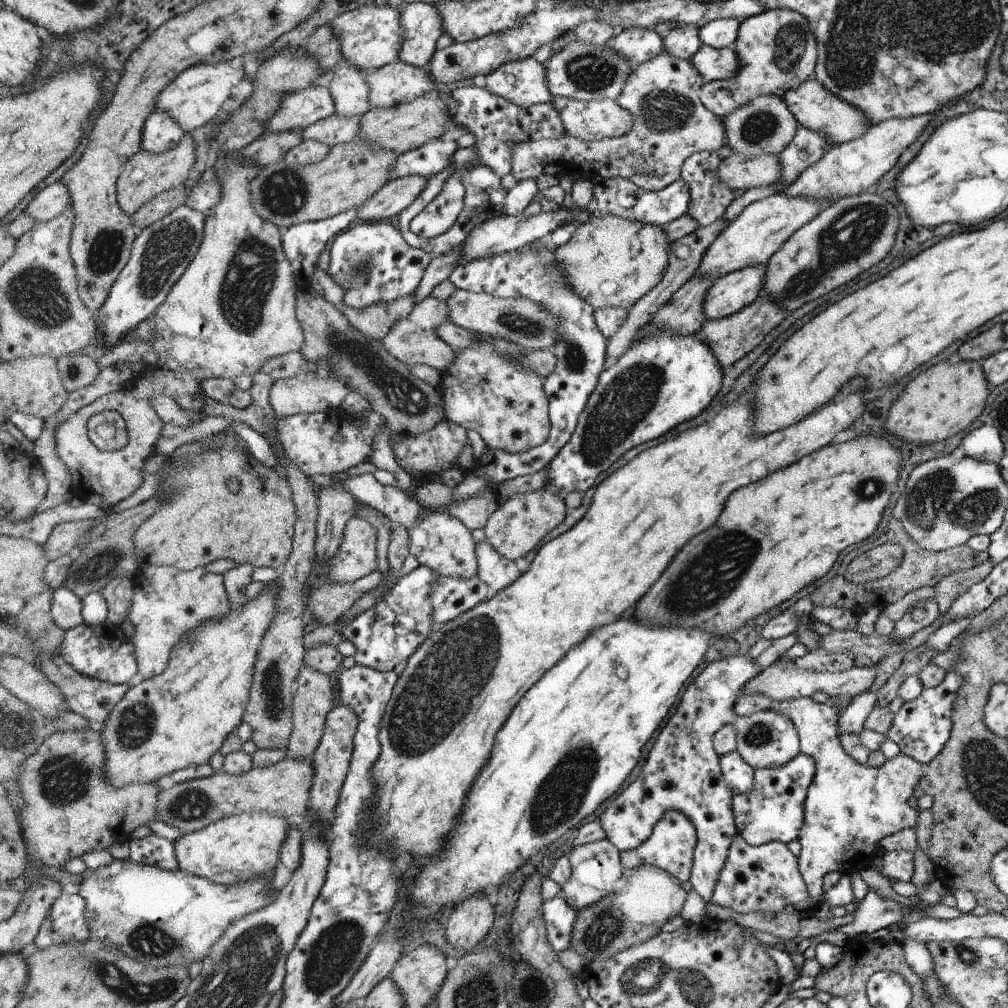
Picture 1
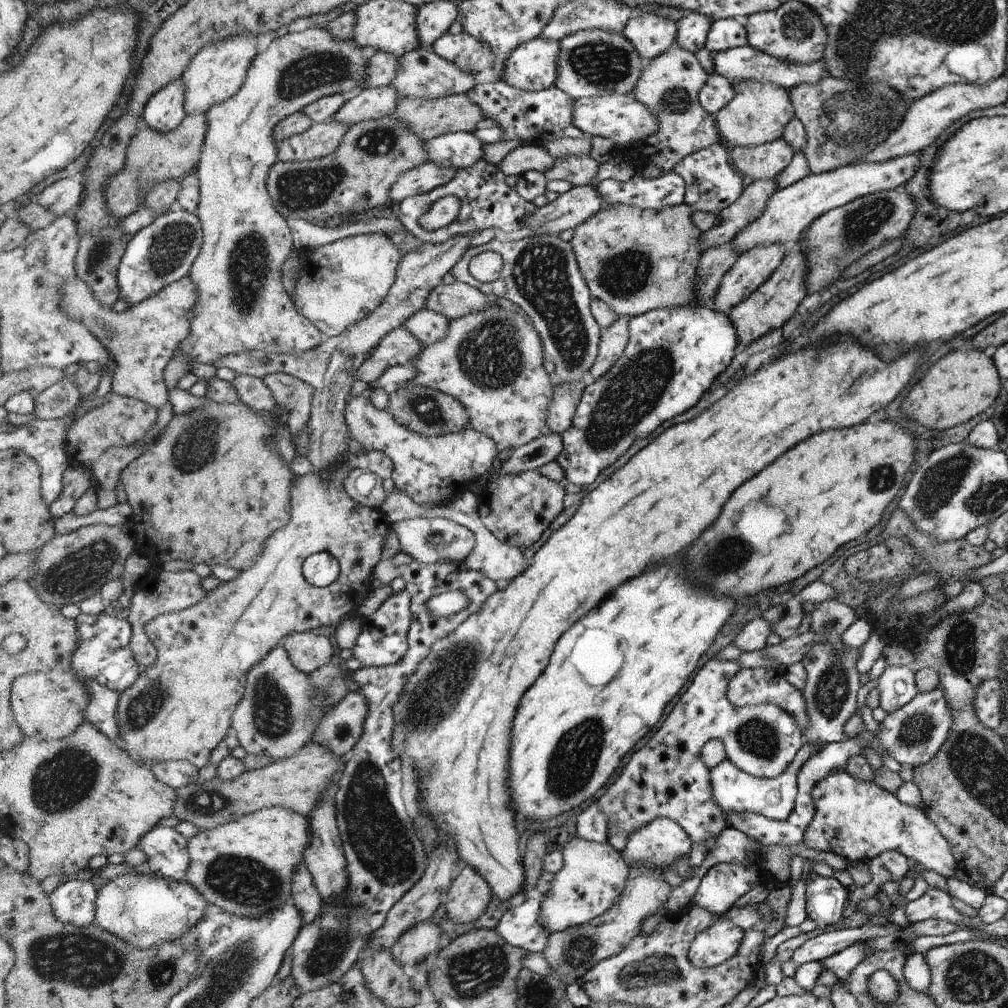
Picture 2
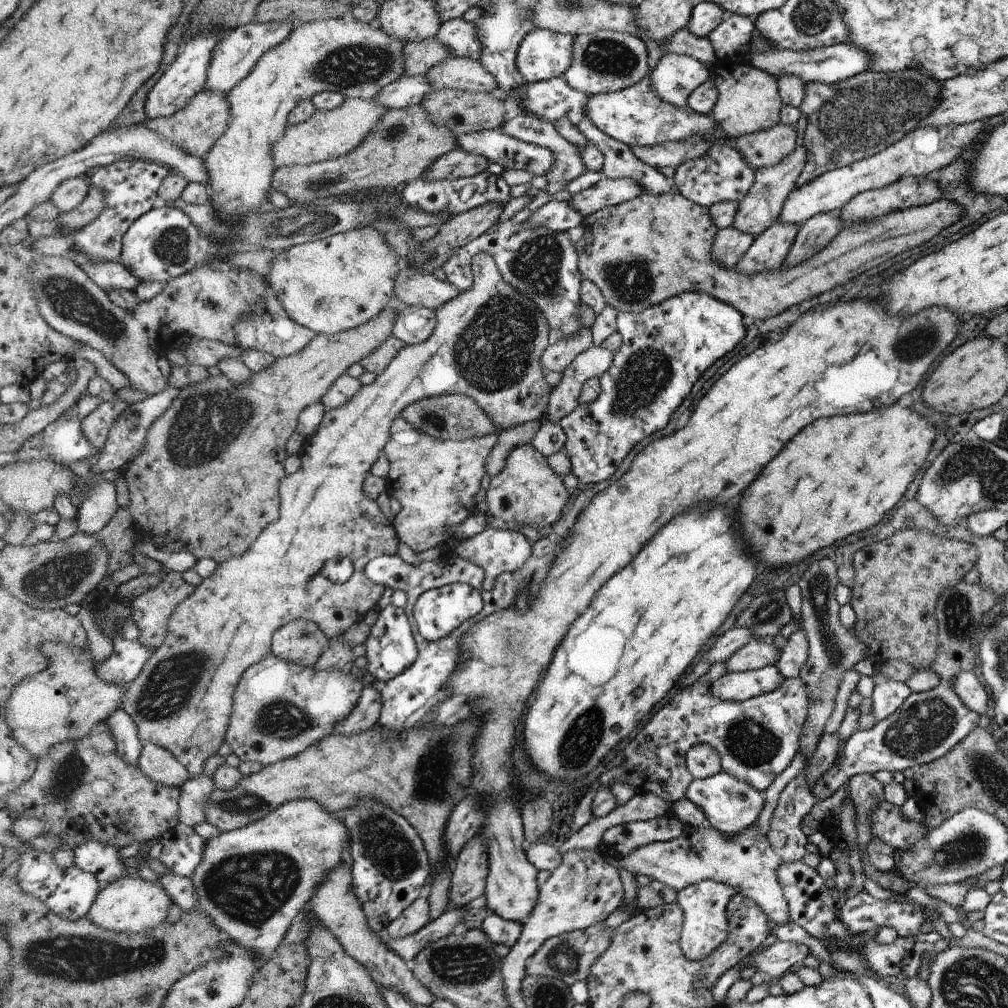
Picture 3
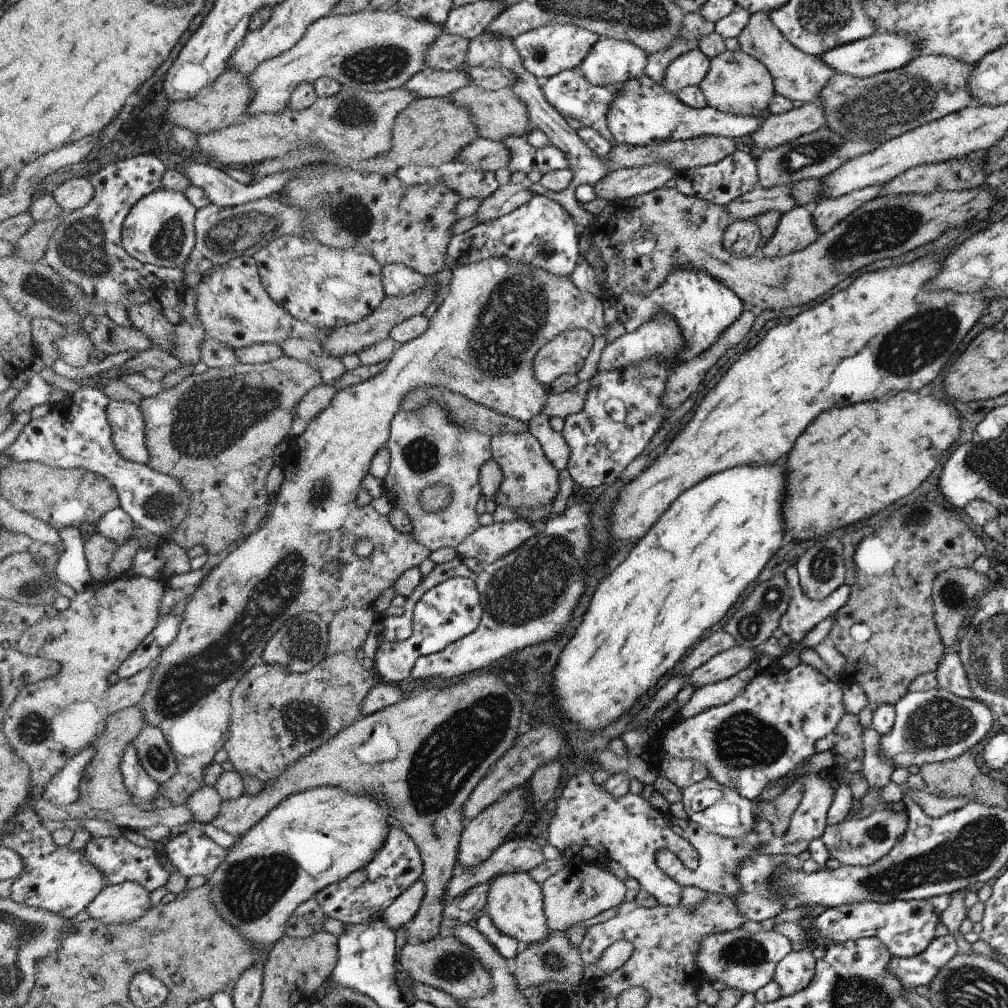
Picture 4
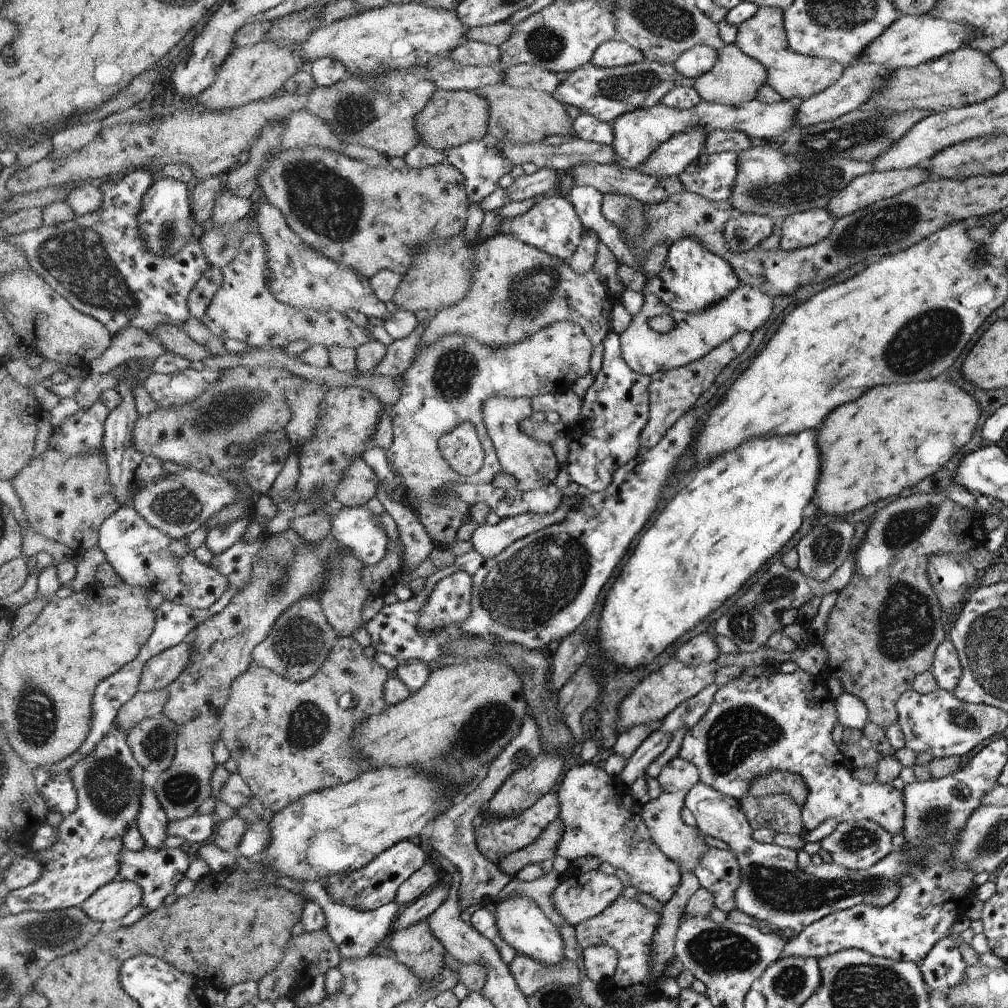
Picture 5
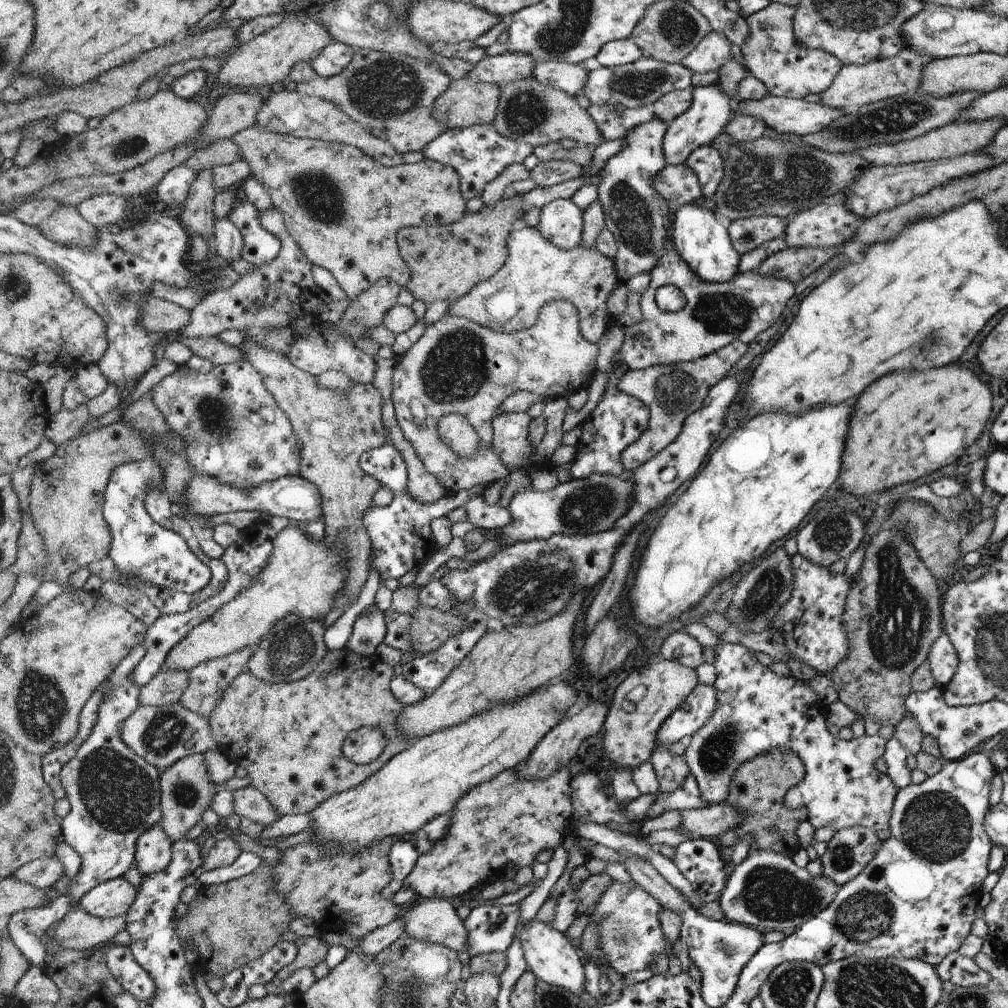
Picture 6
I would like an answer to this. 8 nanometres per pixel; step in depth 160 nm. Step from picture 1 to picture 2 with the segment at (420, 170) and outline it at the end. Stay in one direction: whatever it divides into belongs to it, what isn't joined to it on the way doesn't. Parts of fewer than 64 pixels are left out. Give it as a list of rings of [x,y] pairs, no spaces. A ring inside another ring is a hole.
[[[467,131],[446,133],[425,141],[427,162],[436,166],[461,169],[473,165],[480,157],[484,157],[482,141]]]

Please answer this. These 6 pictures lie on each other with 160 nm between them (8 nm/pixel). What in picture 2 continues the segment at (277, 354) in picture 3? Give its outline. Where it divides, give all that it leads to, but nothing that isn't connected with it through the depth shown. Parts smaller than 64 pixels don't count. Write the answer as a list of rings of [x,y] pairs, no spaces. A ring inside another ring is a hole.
[[[306,27],[302,32],[294,34],[285,34],[274,39],[268,48],[256,56],[256,60],[249,66],[248,76],[245,78],[245,84],[238,90],[233,97],[228,100],[218,102],[212,109],[206,112],[209,116],[209,132],[205,137],[204,148],[201,152],[201,158],[196,165],[196,176],[201,187],[200,204],[196,210],[196,215],[201,221],[201,227],[204,231],[204,244],[201,248],[201,254],[194,261],[193,268],[190,269],[189,277],[193,280],[194,286],[197,287],[197,294],[200,295],[200,300],[197,302],[196,309],[193,310],[193,318],[189,324],[189,333],[187,337],[177,345],[176,354],[183,355],[193,362],[200,364],[214,365],[219,359],[228,355],[238,353],[258,351],[263,353],[278,353],[278,354],[296,354],[304,353],[313,347],[314,343],[319,343],[324,340],[321,332],[311,323],[309,319],[302,316],[294,306],[293,299],[290,298],[288,291],[285,289],[284,280],[282,279],[282,264],[286,262],[286,258],[296,254],[292,244],[292,236],[286,218],[278,212],[274,206],[273,200],[270,198],[268,191],[268,176],[269,170],[273,168],[277,160],[277,138],[275,137],[276,126],[282,120],[291,114],[302,111],[305,106],[312,104],[319,98],[330,96],[333,94],[341,94],[345,97],[350,97],[356,94],[364,86],[364,70],[366,70],[366,62],[368,59],[362,57],[364,46],[358,46],[358,42],[354,42],[354,38],[349,40],[341,40],[334,38],[334,34],[330,34],[330,30],[326,28]]]

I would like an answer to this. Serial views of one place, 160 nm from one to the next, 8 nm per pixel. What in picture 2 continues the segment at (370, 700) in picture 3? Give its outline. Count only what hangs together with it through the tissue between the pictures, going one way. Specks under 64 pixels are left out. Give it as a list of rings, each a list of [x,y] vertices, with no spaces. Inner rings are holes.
[[[358,692],[347,694],[319,720],[312,742],[326,747],[341,759],[356,744],[366,716],[365,698]]]

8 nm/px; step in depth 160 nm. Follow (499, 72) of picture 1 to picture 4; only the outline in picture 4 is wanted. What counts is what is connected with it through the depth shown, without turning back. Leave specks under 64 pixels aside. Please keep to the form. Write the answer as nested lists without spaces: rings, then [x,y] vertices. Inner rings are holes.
[[[552,23],[518,35],[510,40],[510,45],[521,56],[524,68],[539,81],[545,81],[562,71],[580,66],[599,38],[600,36],[583,27]]]

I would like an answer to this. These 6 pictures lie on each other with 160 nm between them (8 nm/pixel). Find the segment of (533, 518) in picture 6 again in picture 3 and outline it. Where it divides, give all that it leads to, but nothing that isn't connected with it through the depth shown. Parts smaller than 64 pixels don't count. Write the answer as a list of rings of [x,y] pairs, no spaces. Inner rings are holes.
[[[486,527],[480,534],[462,541],[454,549],[463,559],[481,566],[485,570],[485,588],[489,590],[495,583],[496,577],[502,573],[513,573],[532,555],[530,540],[518,531],[505,531]]]

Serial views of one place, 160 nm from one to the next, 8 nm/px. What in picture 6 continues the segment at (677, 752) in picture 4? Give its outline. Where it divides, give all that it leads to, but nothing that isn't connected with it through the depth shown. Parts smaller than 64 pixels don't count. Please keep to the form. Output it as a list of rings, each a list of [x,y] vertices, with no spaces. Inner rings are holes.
[[[722,643],[714,648],[716,653],[716,661],[713,663],[715,669],[717,670],[717,677],[715,683],[713,684],[718,690],[718,706],[709,718],[708,722],[700,729],[697,730],[690,738],[688,738],[688,746],[684,753],[684,759],[686,764],[688,764],[691,774],[697,780],[702,800],[706,801],[710,805],[715,805],[727,800],[730,790],[730,785],[732,785],[733,778],[736,777],[736,772],[741,768],[745,762],[751,761],[753,758],[760,756],[761,754],[766,754],[772,749],[781,749],[782,751],[790,751],[802,761],[804,766],[804,778],[800,784],[790,788],[784,796],[784,805],[788,809],[797,809],[799,807],[806,807],[809,816],[807,821],[815,828],[820,827],[832,827],[835,831],[839,831],[843,828],[853,827],[853,826],[863,826],[866,828],[873,828],[877,830],[886,830],[890,826],[890,817],[892,817],[894,796],[896,796],[896,786],[892,784],[892,780],[886,776],[886,774],[878,772],[874,768],[874,760],[878,760],[884,752],[884,746],[887,745],[887,740],[884,740],[880,735],[876,734],[873,737],[868,737],[862,735],[861,737],[855,737],[847,741],[846,739],[834,738],[828,728],[826,728],[826,722],[824,722],[824,712],[826,712],[826,706],[822,704],[822,699],[814,692],[814,689],[808,684],[804,684],[804,681],[798,680],[798,678],[789,676],[776,676],[772,670],[770,670],[766,665],[762,665],[756,657],[748,650],[744,645],[740,643]]]

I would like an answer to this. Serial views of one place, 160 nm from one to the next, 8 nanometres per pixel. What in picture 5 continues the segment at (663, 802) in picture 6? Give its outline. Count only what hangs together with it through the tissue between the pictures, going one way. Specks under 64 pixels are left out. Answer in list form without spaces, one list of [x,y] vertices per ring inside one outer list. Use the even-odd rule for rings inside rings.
[[[698,781],[691,791],[686,795],[685,806],[694,815],[696,827],[708,836],[722,839],[738,859],[741,866],[741,883],[735,894],[735,903],[737,909],[754,916],[760,920],[762,925],[770,929],[782,932],[785,928],[792,928],[798,934],[809,924],[824,918],[830,913],[852,908],[859,904],[872,905],[873,907],[885,907],[894,902],[900,894],[901,880],[911,873],[916,867],[922,866],[923,861],[929,853],[928,845],[909,847],[903,845],[895,848],[888,856],[885,856],[880,862],[873,864],[867,869],[847,869],[838,863],[822,863],[820,866],[810,863],[807,867],[801,867],[798,864],[797,852],[791,848],[778,846],[776,843],[759,843],[752,837],[753,828],[746,818],[746,815],[740,810],[739,802],[734,797],[723,796],[715,788],[708,786],[702,781]]]

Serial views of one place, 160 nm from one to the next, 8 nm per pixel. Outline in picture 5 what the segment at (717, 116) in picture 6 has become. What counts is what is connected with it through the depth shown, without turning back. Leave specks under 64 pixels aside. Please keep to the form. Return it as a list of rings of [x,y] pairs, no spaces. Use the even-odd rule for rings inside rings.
[[[689,129],[685,133],[674,135],[662,144],[648,161],[644,161],[638,170],[661,179],[677,177],[700,156],[706,140],[708,132],[701,129]]]

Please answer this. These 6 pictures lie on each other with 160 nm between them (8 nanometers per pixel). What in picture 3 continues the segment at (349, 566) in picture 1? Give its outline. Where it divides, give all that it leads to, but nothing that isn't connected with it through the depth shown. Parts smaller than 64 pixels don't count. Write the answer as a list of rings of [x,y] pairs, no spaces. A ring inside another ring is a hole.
[[[481,252],[476,255],[472,262],[473,271],[473,285],[470,290],[460,292],[460,294],[451,301],[444,303],[438,307],[434,312],[436,313],[437,325],[435,326],[432,336],[421,342],[420,344],[409,345],[401,348],[395,359],[385,368],[381,375],[377,375],[377,379],[369,385],[363,385],[360,392],[350,399],[350,402],[344,403],[344,406],[335,408],[334,410],[327,410],[322,413],[323,417],[313,437],[306,439],[304,448],[300,450],[299,456],[301,459],[301,466],[299,470],[291,475],[288,475],[281,484],[281,517],[274,521],[260,534],[256,541],[250,545],[250,548],[239,557],[226,558],[224,562],[218,564],[216,571],[212,576],[205,578],[201,584],[194,589],[191,595],[188,595],[171,614],[168,619],[165,630],[164,640],[156,649],[145,668],[141,670],[140,676],[136,680],[128,684],[125,694],[124,708],[126,712],[132,717],[132,720],[137,724],[138,736],[143,743],[156,743],[158,746],[169,750],[180,762],[182,766],[189,769],[190,778],[198,776],[204,768],[206,759],[218,752],[220,745],[225,740],[225,734],[228,732],[229,720],[231,717],[231,710],[233,707],[233,694],[235,693],[235,686],[238,684],[240,677],[245,673],[248,667],[260,662],[264,657],[272,653],[273,638],[281,626],[292,622],[294,619],[304,619],[306,621],[315,622],[322,631],[332,639],[340,637],[343,633],[362,619],[362,616],[376,608],[384,588],[378,583],[372,584],[372,580],[365,573],[365,566],[376,557],[382,555],[396,555],[397,546],[400,540],[397,538],[396,527],[387,520],[382,510],[377,505],[376,501],[371,501],[366,498],[363,493],[363,480],[366,478],[372,468],[377,462],[381,451],[384,450],[386,444],[391,437],[391,427],[393,420],[400,416],[401,412],[413,402],[421,398],[428,398],[440,395],[449,395],[458,393],[469,396],[476,401],[476,404],[490,417],[500,431],[530,422],[542,419],[549,404],[549,397],[552,392],[552,387],[548,384],[545,378],[544,369],[541,366],[541,357],[551,344],[550,326],[545,315],[542,315],[540,310],[534,306],[534,303],[524,296],[517,288],[508,284],[501,275],[499,268],[496,265],[496,259],[490,253]],[[348,557],[354,566],[354,571],[350,578],[342,584],[337,584],[330,579],[324,577],[320,570],[324,563],[330,558]]]

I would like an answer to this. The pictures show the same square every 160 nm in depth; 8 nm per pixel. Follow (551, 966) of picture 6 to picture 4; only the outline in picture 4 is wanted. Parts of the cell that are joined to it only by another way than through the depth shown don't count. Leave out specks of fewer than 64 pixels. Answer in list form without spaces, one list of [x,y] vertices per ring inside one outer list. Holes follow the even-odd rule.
[[[513,872],[495,876],[487,890],[488,916],[497,930],[507,934],[518,945],[544,941],[550,935],[544,911],[544,888],[528,873]]]

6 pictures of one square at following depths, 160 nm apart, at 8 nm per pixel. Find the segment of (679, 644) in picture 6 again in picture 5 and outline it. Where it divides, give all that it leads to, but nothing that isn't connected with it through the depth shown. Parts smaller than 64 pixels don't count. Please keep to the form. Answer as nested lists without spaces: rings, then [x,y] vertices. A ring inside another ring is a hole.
[[[712,630],[692,638],[677,649],[674,658],[687,665],[702,665],[716,661],[720,649],[717,640],[711,634]]]

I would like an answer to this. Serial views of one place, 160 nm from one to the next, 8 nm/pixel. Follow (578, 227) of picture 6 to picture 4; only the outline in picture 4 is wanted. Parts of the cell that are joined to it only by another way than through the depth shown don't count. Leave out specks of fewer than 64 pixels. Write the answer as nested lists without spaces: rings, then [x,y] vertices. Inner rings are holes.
[[[534,194],[525,205],[489,223],[480,223],[449,240],[445,266],[450,270],[478,260],[506,257],[515,263],[548,271],[557,277],[568,277],[580,264],[582,256],[579,234],[572,215],[556,201]]]

